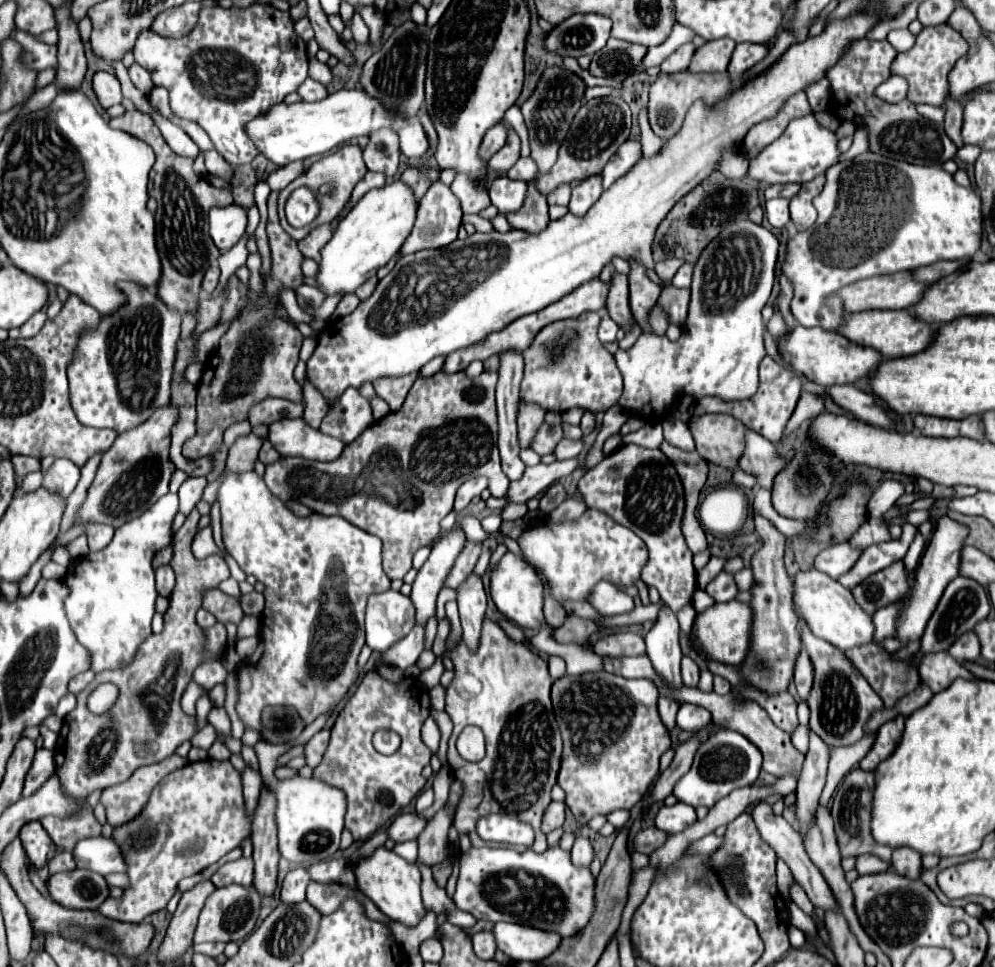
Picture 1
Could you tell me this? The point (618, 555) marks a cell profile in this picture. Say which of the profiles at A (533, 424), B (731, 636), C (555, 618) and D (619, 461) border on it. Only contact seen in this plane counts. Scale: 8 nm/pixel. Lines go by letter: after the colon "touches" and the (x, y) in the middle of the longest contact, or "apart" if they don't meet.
A: apart
B: apart
C: touches (556, 601)
D: touches (630, 530)

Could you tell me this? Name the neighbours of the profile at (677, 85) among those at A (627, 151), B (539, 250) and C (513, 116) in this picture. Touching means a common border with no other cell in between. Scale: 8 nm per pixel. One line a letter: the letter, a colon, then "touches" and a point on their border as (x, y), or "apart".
A: apart
B: touches (688, 111)
C: apart

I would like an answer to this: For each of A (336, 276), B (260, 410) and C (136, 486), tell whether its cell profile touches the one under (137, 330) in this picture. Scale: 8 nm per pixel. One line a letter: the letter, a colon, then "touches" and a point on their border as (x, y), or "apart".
A: apart
B: apart
C: touches (146, 419)

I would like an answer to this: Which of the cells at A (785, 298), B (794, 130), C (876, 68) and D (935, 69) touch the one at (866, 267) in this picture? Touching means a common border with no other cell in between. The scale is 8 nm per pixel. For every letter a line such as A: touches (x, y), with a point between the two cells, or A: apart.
A: touches (792, 297)
B: touches (831, 166)
C: touches (903, 160)
D: apart

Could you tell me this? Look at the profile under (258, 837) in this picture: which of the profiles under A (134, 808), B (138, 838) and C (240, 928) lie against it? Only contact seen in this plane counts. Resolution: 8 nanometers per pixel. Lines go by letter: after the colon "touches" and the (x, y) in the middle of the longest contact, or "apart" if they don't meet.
A: apart
B: touches (249, 827)
C: touches (256, 892)

